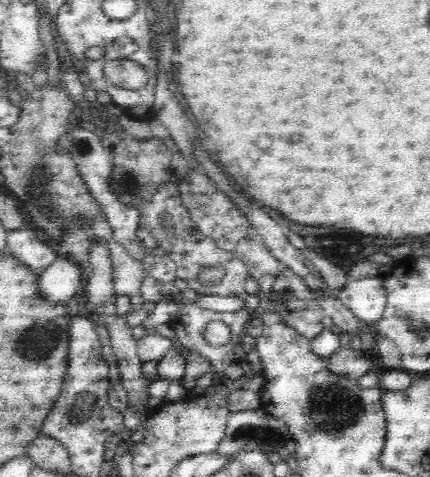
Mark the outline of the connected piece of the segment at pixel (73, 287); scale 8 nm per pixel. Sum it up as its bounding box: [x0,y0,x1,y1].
[39,258,83,304]

